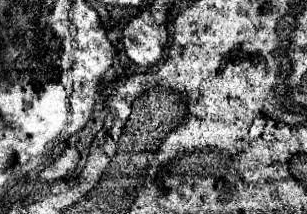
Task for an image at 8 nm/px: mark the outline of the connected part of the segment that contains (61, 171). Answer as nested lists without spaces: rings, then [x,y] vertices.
[[[66,147],[64,153],[48,167],[44,167],[39,174],[39,179],[42,182],[52,182],[56,179],[62,179],[66,177],[70,171],[74,171],[74,167],[78,165],[80,161],[80,153],[76,147]]]

